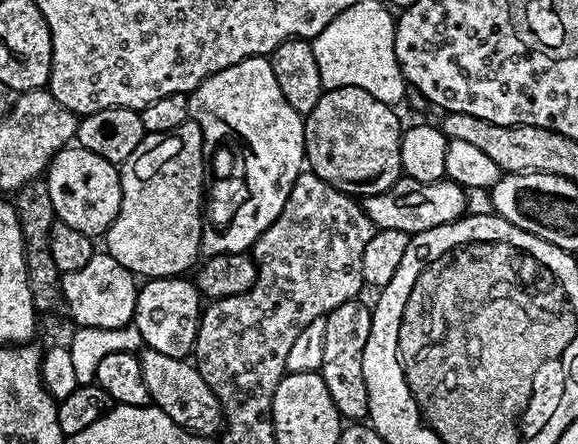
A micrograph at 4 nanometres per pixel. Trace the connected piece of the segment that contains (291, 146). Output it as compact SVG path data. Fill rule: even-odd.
M250 55L227 69L214 75L208 75L191 93L189 101L192 122L201 127L205 142L206 156L225 163L234 155L233 172L226 179L217 179L208 184L207 198L203 211L207 221L201 225L201 250L209 255L219 253L248 252L258 237L279 217L291 185L295 185L298 175L303 170L305 157L305 121L283 97L279 81L275 81L272 62L259 55Z

